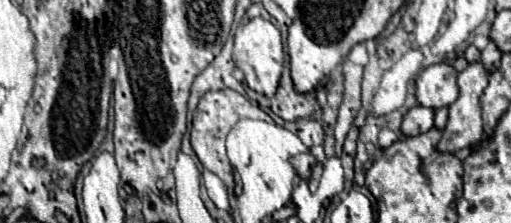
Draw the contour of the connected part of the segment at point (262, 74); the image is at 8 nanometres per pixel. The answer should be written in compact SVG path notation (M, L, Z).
M252 18L246 26L238 28L234 38L234 62L244 72L248 88L272 98L276 94L284 70L284 50L282 50L282 36L278 28L264 18Z

